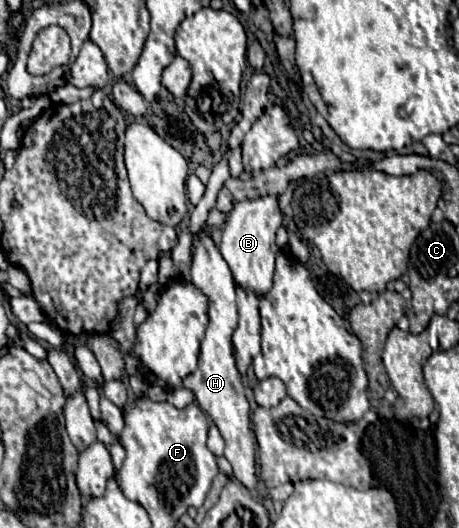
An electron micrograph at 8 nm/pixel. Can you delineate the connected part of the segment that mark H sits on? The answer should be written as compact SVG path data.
M203 234L193 248L193 264L191 264L191 282L211 300L209 308L209 326L205 338L201 342L199 368L189 374L179 388L187 388L195 394L195 400L201 410L205 410L213 422L217 424L223 440L225 440L225 458L233 466L235 478L247 488L255 488L255 436L251 432L249 420L249 402L245 398L245 386L241 382L241 374L235 364L233 352L233 332L237 328L237 302L235 302L235 280L233 274L223 260L219 246L209 234Z

